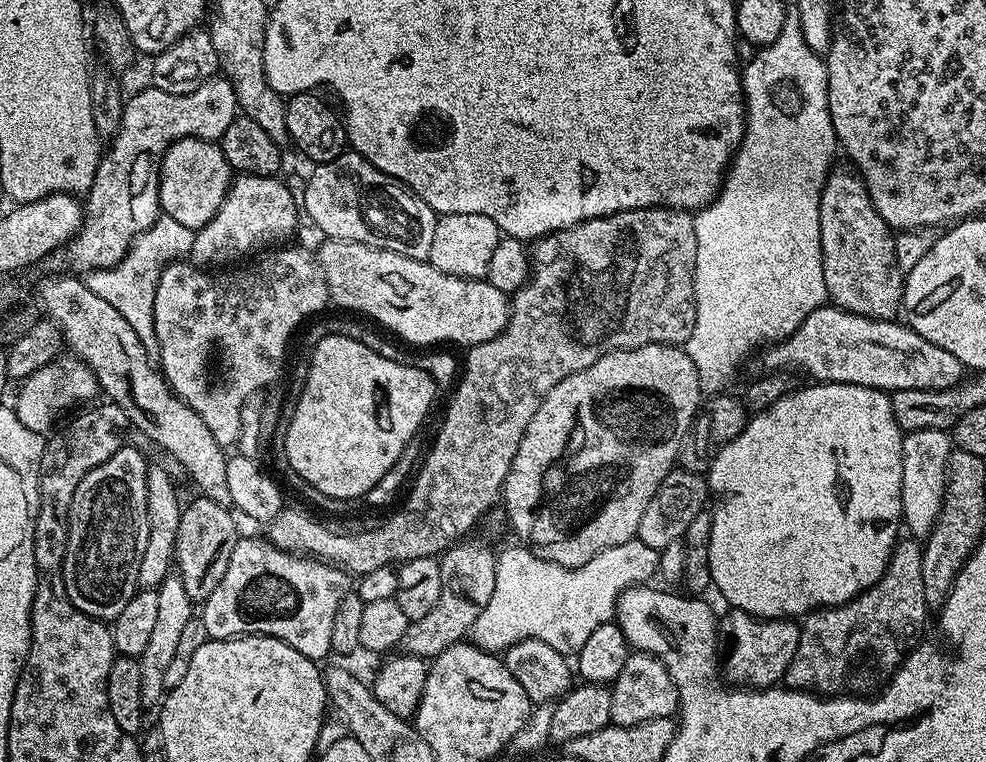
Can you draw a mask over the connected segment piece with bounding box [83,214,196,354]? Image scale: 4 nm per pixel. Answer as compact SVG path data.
M161 214L154 226L150 226L150 230L142 230L142 234L134 238L130 250L117 264L109 268L94 268L83 277L87 288L94 290L98 298L110 302L110 306L114 306L114 310L122 314L122 318L134 330L134 334L138 334L142 346L150 354L160 351L154 330L154 294L158 290L158 278L162 278L162 270L166 270L168 264L179 261L191 253L195 237L193 229Z

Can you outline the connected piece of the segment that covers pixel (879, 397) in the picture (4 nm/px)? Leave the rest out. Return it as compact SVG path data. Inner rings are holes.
M812 382L812 383L809 383L809 385L810 385L810 386L809 386L809 388L800 388L800 387L797 387L797 388L796 388L796 389L795 389L795 390L793 390L793 391L791 391L791 392L789 392L789 393L788 393L788 395L787 395L787 396L783 396L783 397L782 397L782 399L780 399L780 400L779 400L779 401L778 401L778 402L774 402L774 403L773 403L773 404L772 404L772 405L771 405L771 406L770 406L770 407L769 407L769 408L768 408L768 409L767 409L767 410L766 410L766 411L765 411L765 412L757 412L757 413L755 413L755 415L753 415L753 416L752 416L752 417L751 417L751 419L749 419L749 421L748 421L748 424L747 424L747 426L746 426L746 427L744 427L744 428L743 428L743 430L742 430L742 431L740 431L740 433L739 433L739 434L738 434L738 438L734 438L734 439L733 439L733 440L732 440L732 441L731 441L731 442L730 442L730 443L729 443L729 444L727 444L727 446L725 446L725 448L724 448L724 449L722 449L722 451L721 451L721 452L720 452L720 453L718 453L718 454L717 454L717 456L716 456L716 457L715 457L715 458L714 458L714 459L713 459L713 460L712 460L712 462L711 462L711 465L710 465L710 467L709 467L709 468L708 468L708 469L707 469L707 472L706 472L706 479L707 479L707 482L708 482L708 491L709 491L709 493L711 493L711 495L712 495L712 496L713 496L713 497L714 497L714 504L715 504L715 500L716 500L716 508L715 508L715 507L713 507L713 508L712 508L712 509L711 509L711 513L712 513L712 533L711 533L711 534L710 534L710 570L711 570L711 571L712 571L712 583L713 583L713 585L714 585L714 588L715 588L715 591L717 591L717 590L718 590L718 591L720 591L720 592L721 592L721 594L722 594L722 595L724 595L724 596L725 596L725 598L726 598L726 599L728 599L728 600L729 600L729 602L730 602L730 603L729 603L729 605L731 605L731 607L732 607L732 608L740 608L740 609L741 609L741 610L742 610L742 611L744 611L744 612L745 612L745 613L746 613L746 614L750 614L750 615L751 615L751 616L758 616L758 617L760 617L760 619L761 619L761 620L783 620L783 619L785 619L785 618L803 618L803 617L805 617L805 616L807 616L807 615L808 615L808 613L810 613L810 612L812 612L812 611L814 611L814 610L815 610L815 609L816 609L816 608L833 608L833 607L834 607L834 606L835 606L835 604L845 604L845 602L846 602L846 601L848 601L848 600L852 600L852 599L854 599L854 597L856 597L856 596L857 596L857 595L858 595L858 594L859 594L859 592L865 592L865 591L866 591L866 590L867 590L867 588L869 588L869 587L870 587L870 586L874 586L874 585L875 585L875 584L876 584L876 583L878 583L878 581L879 581L879 580L881 580L881 578L882 578L882 577L883 577L883 576L884 576L884 573L885 573L885 572L887 572L887 570L888 570L888 563L889 563L889 562L890 562L890 558L891 558L891 557L892 557L892 549L893 549L893 548L895 548L895 547L896 547L896 545L897 545L897 543L898 543L898 537L899 537L899 536L900 536L900 535L901 535L901 533L900 533L900 534L899 534L899 532L902 532L902 442L903 442L903 441L904 441L904 437L905 437L905 433L903 433L903 432L901 432L901 431L900 431L900 427L899 427L899 426L898 426L898 422L897 422L897 421L896 421L896 419L895 419L895 418L894 418L894 410L893 410L893 409L892 409L892 397L891 397L891 395L889 395L889 393L886 393L886 392L882 392L882 391L880 391L880 389L879 389L879 388L867 388L867 387L866 387L866 386L854 386L854 385L853 385L853 384L825 384L825 383L823 383L823 382Z

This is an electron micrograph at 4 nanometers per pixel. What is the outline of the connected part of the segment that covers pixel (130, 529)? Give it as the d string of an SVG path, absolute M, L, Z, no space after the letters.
M135 446L119 448L102 466L94 466L78 482L78 490L74 490L74 502L70 506L70 522L68 523L68 541L64 555L64 581L66 594L70 594L70 602L78 606L86 615L96 620L111 622L118 614L122 614L126 602L138 590L138 566L142 562L142 554L146 551L146 474L149 461L144 461L145 453Z

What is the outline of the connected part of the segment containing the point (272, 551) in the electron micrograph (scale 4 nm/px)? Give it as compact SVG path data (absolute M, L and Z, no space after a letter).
M237 539L234 554L230 554L230 566L222 574L222 582L214 586L214 594L203 601L202 618L206 622L209 637L214 640L230 640L234 636L273 636L298 650L306 658L320 662L324 655L332 652L330 630L334 630L334 614L338 602L349 595L349 573L343 572L323 560L314 560L307 556L284 552L268 543L267 539Z

